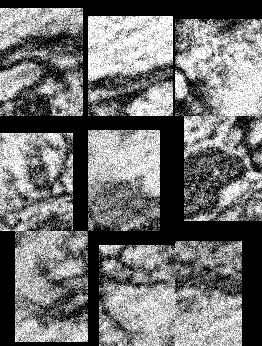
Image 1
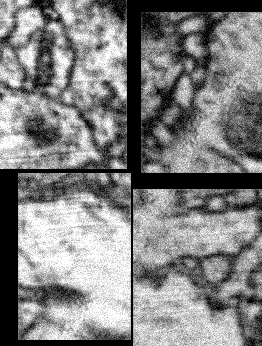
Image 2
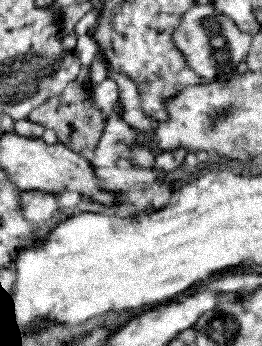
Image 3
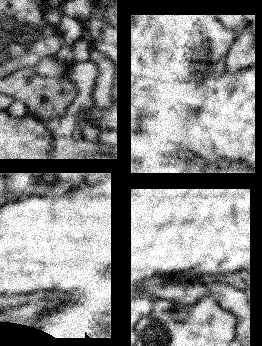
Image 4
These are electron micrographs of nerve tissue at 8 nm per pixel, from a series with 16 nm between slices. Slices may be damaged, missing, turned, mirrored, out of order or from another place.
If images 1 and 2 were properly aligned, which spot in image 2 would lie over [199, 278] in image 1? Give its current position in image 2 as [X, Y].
[77, 183]

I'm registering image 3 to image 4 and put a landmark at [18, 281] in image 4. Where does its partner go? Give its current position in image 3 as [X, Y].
[80, 308]

